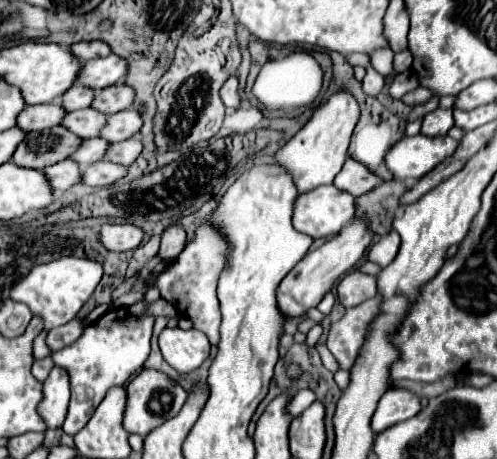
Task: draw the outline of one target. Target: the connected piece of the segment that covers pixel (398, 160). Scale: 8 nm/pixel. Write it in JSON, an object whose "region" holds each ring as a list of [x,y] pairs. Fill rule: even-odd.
{"region":[[[402,137],[396,141],[384,161],[396,179],[400,179],[407,188],[413,187],[424,173],[434,169],[440,161],[450,157],[458,147],[452,137]]]}

